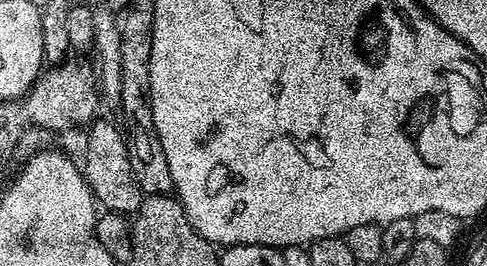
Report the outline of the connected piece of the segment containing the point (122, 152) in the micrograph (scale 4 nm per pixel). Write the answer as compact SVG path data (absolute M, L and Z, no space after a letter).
M100 117L89 124L85 134L84 161L81 161L80 167L95 200L107 211L123 215L135 214L144 194L131 172L127 140L121 128Z

